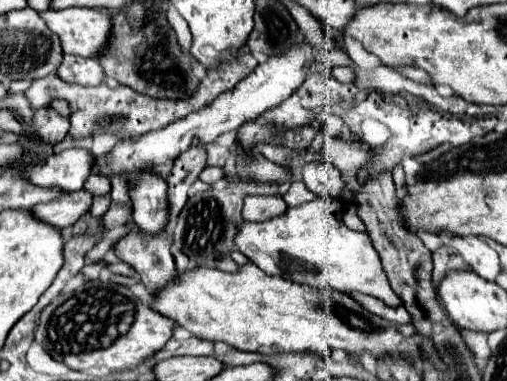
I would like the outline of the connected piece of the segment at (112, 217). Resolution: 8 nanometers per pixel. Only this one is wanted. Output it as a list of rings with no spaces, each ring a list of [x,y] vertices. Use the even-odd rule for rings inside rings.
[[[112,203],[108,213],[104,215],[104,227],[106,229],[112,229],[112,227],[124,227],[128,223],[128,217],[132,213],[128,211],[128,205],[116,205]]]

